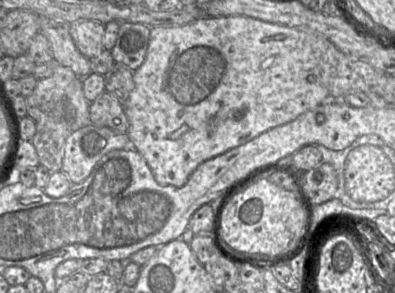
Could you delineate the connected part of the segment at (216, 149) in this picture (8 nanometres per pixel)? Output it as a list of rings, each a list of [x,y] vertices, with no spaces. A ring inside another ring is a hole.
[[[200,16],[192,23],[182,26],[152,27],[145,60],[137,70],[133,71],[134,86],[128,100],[126,103],[123,103],[125,114],[128,118],[127,135],[133,143],[135,150],[146,160],[157,183],[181,187],[204,161],[247,143],[263,132],[289,123],[322,103],[341,100],[332,98],[330,91],[331,74],[336,70],[338,64],[346,65],[348,69],[376,69],[366,60],[345,54],[323,36],[247,16]]]

